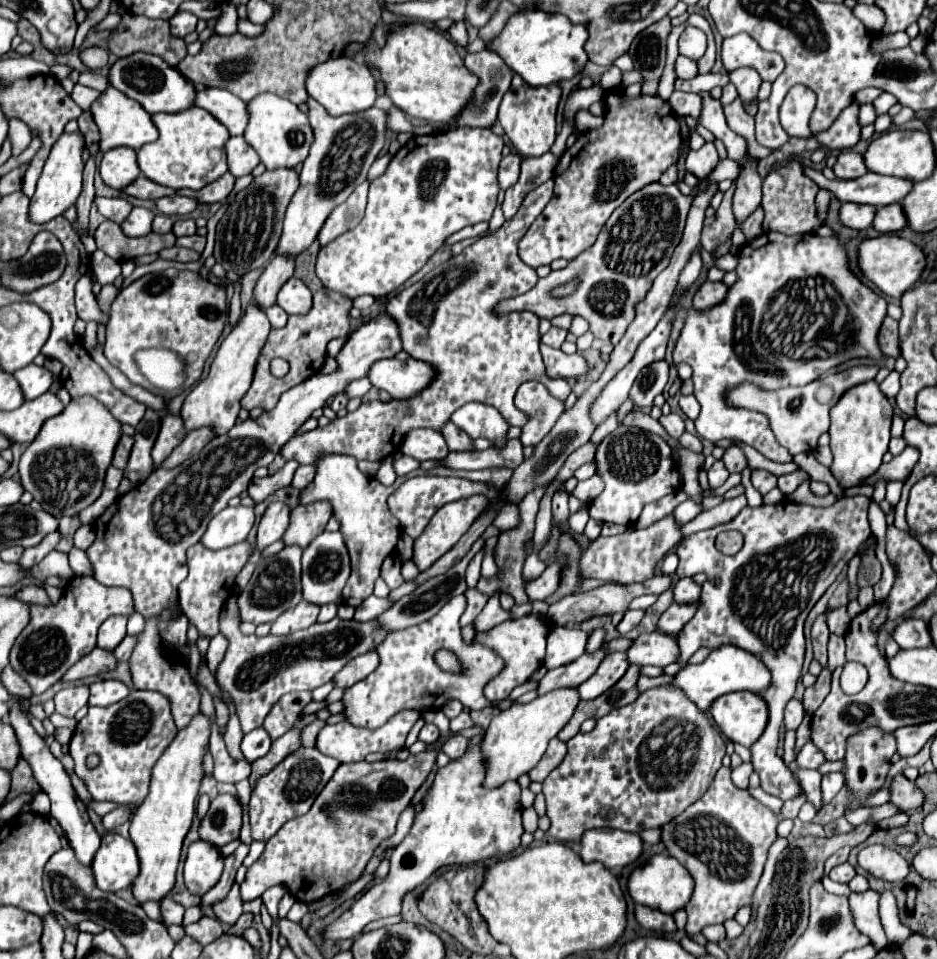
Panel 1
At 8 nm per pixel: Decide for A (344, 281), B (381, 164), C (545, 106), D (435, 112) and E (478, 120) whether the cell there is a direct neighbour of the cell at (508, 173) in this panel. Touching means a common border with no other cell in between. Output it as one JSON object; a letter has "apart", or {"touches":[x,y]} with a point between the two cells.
{"A":{"touches":[497,173]},"B":"apart","C":{"touches":[517,153]},"D":"apart","E":"apart"}

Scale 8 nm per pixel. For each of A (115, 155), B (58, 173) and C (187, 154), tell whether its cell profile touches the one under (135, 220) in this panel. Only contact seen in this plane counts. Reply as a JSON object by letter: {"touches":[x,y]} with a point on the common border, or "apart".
{"A":"apart","B":"apart","C":"apart"}

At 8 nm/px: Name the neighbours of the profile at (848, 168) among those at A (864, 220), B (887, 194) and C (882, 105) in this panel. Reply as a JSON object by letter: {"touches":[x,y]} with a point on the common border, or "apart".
{"A":"apart","B":{"touches":[852,178]},"C":"apart"}

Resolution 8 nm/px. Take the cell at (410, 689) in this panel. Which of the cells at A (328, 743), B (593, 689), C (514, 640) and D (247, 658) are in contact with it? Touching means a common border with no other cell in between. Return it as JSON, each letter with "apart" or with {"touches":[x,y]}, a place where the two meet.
{"A":{"touches":[384,724]},"B":"apart","C":{"touches":[496,672]},"D":{"touches":[380,641]}}

